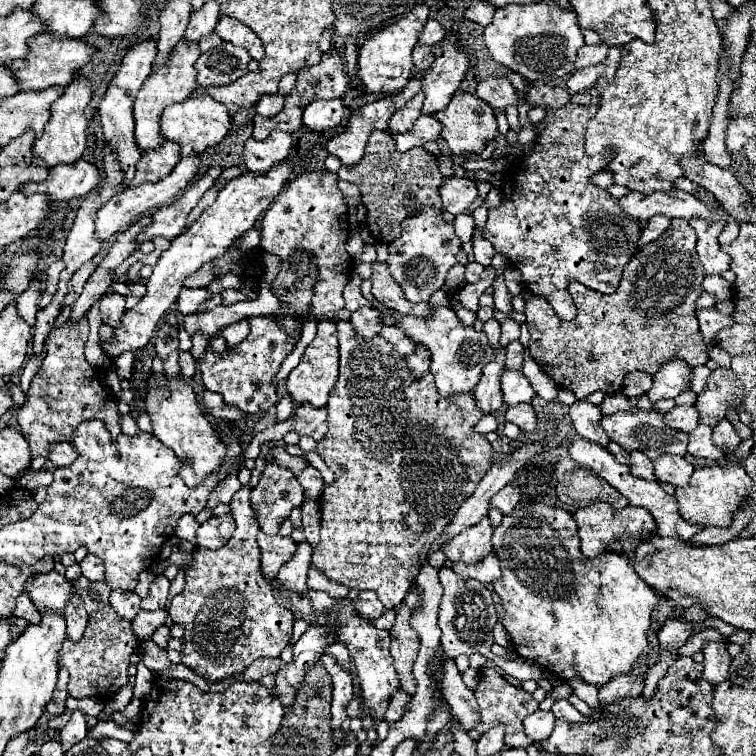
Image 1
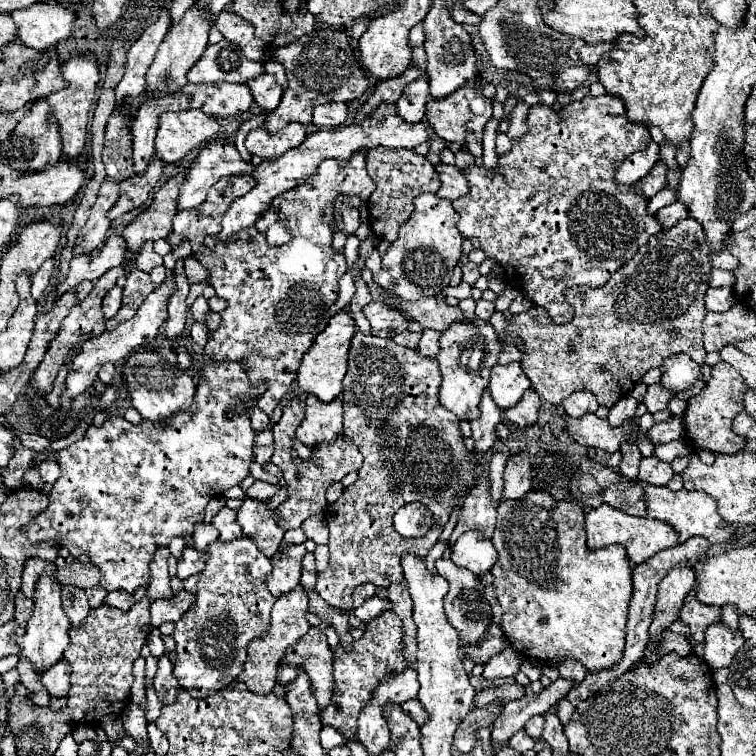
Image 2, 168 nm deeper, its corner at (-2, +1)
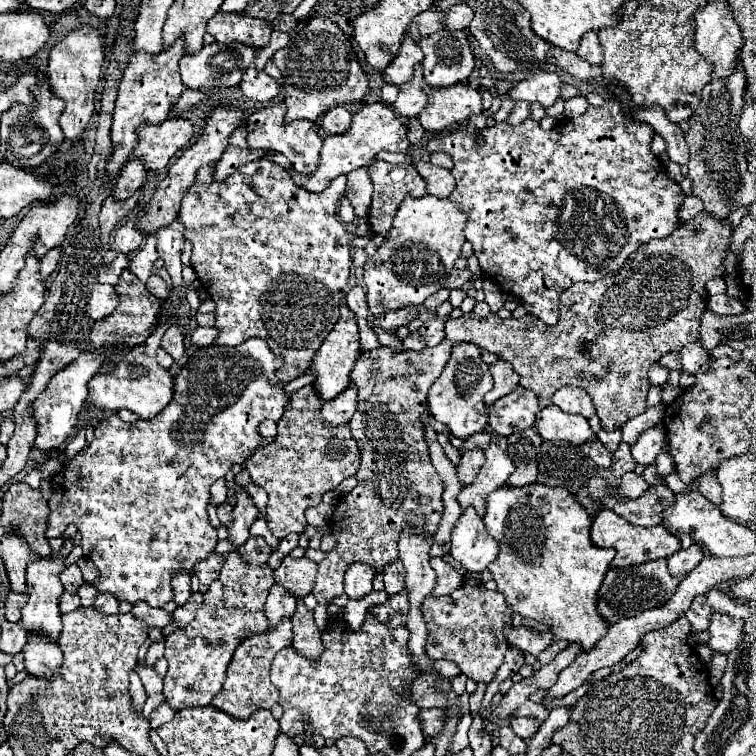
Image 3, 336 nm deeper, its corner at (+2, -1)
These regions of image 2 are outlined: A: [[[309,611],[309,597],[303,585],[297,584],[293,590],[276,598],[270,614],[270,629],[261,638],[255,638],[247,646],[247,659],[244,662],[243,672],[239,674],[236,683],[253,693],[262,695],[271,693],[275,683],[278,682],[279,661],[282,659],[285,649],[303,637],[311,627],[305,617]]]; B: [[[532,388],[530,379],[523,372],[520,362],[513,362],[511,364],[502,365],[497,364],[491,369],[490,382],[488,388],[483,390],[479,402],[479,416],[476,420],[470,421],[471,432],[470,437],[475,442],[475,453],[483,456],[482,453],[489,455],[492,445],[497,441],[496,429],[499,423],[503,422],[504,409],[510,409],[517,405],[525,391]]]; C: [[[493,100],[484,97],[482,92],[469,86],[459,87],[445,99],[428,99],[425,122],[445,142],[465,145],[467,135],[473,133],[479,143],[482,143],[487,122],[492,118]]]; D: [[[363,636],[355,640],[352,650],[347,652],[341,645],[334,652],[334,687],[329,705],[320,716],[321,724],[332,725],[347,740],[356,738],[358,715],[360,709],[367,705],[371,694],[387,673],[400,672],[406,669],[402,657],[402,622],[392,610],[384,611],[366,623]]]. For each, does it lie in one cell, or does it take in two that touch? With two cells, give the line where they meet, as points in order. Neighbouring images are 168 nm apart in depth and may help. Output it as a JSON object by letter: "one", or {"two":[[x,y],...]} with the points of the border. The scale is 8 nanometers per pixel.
{"A":"one","B":{"two":[[488,387],[490,396],[503,410]]},"C":"one","D":"one"}

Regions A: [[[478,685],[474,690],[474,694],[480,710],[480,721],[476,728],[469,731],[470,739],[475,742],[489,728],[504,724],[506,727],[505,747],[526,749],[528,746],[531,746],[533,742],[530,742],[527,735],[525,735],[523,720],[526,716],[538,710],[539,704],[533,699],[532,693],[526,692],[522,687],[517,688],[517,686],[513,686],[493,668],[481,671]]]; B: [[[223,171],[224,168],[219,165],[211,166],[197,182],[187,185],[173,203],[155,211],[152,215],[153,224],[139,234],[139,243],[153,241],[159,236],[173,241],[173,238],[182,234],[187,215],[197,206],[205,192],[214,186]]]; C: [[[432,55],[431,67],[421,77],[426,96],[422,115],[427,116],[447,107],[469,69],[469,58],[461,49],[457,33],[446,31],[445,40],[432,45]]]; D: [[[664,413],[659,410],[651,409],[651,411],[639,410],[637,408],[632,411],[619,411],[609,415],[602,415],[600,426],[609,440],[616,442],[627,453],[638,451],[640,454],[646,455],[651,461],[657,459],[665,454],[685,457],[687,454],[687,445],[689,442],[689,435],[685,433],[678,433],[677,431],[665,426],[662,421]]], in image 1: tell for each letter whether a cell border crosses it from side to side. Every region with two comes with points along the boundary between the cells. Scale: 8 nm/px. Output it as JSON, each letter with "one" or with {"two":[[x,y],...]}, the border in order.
{"A":"one","B":"one","C":"one","D":"one"}

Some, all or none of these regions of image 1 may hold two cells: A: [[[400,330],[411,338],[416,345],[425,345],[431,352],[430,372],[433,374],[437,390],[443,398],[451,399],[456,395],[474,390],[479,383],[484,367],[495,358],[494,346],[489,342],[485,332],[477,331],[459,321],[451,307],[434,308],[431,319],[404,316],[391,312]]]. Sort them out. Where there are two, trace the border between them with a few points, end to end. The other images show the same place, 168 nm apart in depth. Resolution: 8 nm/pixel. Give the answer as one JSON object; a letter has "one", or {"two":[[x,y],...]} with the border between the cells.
{"A":"one"}

